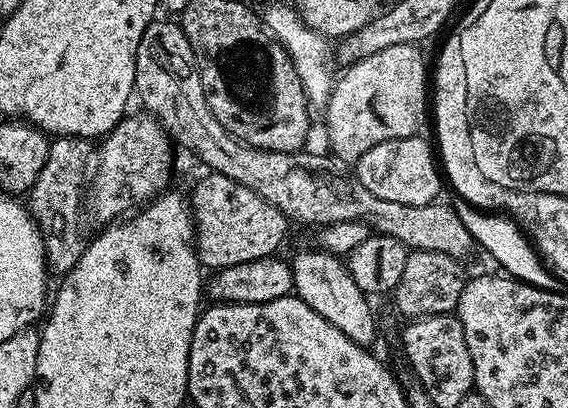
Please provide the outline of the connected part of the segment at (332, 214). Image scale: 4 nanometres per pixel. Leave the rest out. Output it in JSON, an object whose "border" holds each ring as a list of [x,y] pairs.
{"border":[[[154,20],[143,32],[139,50],[135,54],[136,99],[146,113],[167,131],[176,143],[194,152],[209,172],[218,172],[271,202],[290,221],[324,226],[335,222],[363,222],[374,233],[390,236],[414,252],[447,254],[459,261],[466,259],[475,241],[459,214],[448,203],[434,202],[423,206],[403,206],[403,202],[387,202],[375,198],[367,186],[358,182],[356,175],[344,176],[325,165],[321,156],[310,150],[291,152],[265,152],[236,140],[211,114],[199,78],[197,57],[183,34],[180,23]]]}

